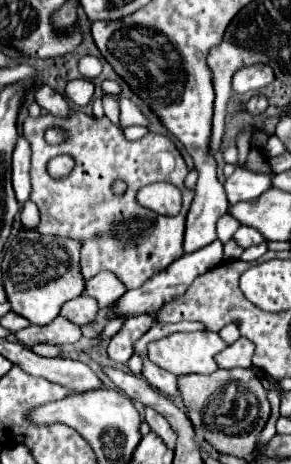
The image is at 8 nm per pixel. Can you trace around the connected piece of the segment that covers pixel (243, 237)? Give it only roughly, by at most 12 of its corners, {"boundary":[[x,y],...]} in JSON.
{"boundary":[[239,226],[235,240],[249,248],[265,238],[249,226]]}

